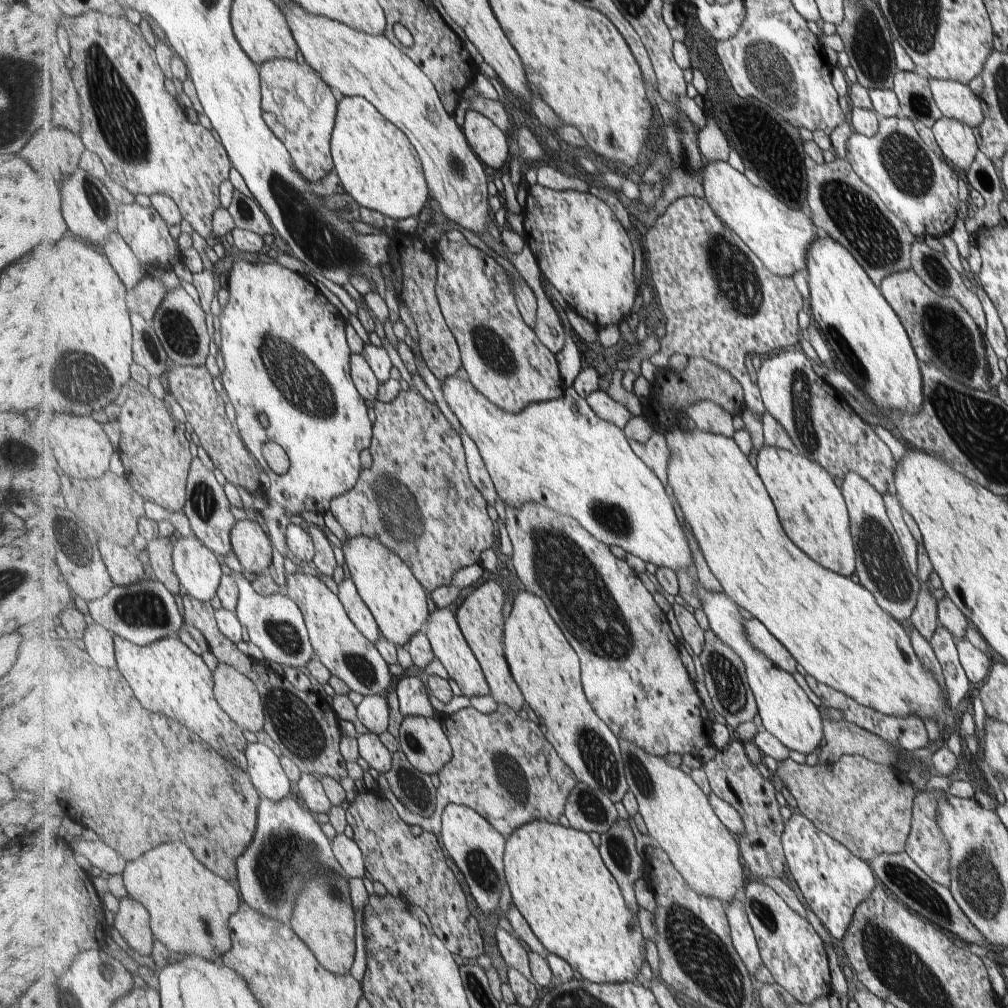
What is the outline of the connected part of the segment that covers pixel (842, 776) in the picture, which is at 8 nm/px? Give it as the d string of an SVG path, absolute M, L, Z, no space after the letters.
M845 755L836 763L814 766L787 759L776 761L772 775L778 785L786 786L801 813L859 858L869 862L879 855L904 850L915 792L907 780L899 780L884 764L863 755Z

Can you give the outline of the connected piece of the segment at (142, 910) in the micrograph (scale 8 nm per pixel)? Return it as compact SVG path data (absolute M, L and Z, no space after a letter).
M133 897L121 898L113 926L130 948L141 956L151 956L156 938L152 929L152 915L144 904Z

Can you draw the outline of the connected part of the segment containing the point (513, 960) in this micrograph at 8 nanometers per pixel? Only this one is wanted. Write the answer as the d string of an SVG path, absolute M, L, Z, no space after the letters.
M497 928L496 936L498 950L507 963L507 966L509 968L516 968L523 976L537 983L534 980L532 967L530 966L530 951L527 952L527 950L523 948L523 944L521 944L515 936L511 936L507 930L503 930L503 928Z

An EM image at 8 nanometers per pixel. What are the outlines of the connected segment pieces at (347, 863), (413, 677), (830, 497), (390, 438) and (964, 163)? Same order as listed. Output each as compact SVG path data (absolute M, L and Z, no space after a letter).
M339 833L331 838L332 847L339 859L339 862L346 870L347 876L351 878L369 878L366 867L366 858L362 848L353 838L347 838L345 834Z
M407 672L396 686L399 711L406 716L435 718L436 711L429 700L426 677Z
M766 445L759 450L756 466L789 538L824 567L846 577L857 573L851 514L844 491L835 484L833 475L807 455Z
M413 390L401 391L401 394L390 403L378 401L375 402L375 415L374 421L374 437L372 442L372 448L369 449L373 458L373 466L370 469L363 469L361 476L358 478L355 488L351 492L338 496L332 500L332 507L330 511L335 516L337 522L341 524L342 528L347 533L348 537L356 537L359 535L367 535L368 537L379 537L383 544L386 544L390 549L393 549L400 557L404 559L412 571L420 579L421 584L428 590L433 592L436 588L442 586L449 586L453 582L453 577L456 576L456 572L459 569L464 569L473 563L482 562L481 555L484 550L495 548L495 524L489 516L489 503L488 499L484 497L484 494L475 486L473 479L468 469L468 458L466 457L466 450L462 436L455 432L455 428L449 424L449 420L445 418L445 414L429 402L425 400L419 391Z
M939 117L930 128L941 154L955 169L963 173L970 167L979 150L972 127L955 119Z

